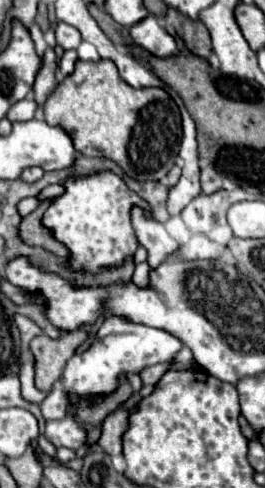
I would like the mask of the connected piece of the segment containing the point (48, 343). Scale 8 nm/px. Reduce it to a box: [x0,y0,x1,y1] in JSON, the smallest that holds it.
[31,330,87,392]

